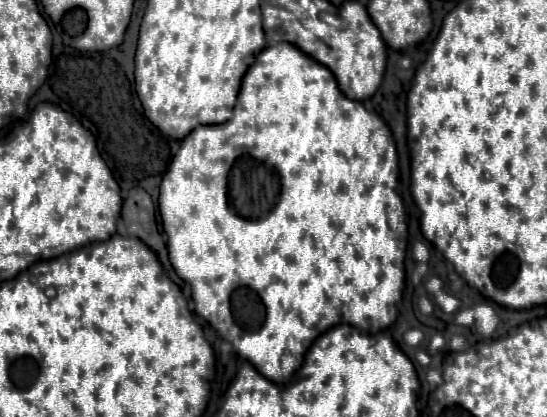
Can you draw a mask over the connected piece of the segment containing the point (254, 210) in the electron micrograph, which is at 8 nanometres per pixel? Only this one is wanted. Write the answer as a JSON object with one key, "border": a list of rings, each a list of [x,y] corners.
{"border":[[[278,43],[264,47],[254,65],[242,79],[242,89],[234,107],[234,117],[222,125],[200,125],[182,143],[174,155],[168,173],[160,183],[158,209],[164,231],[168,235],[168,257],[176,275],[190,283],[194,311],[204,317],[222,339],[234,345],[234,351],[254,365],[272,383],[286,383],[292,373],[302,365],[304,353],[312,341],[340,323],[356,325],[362,333],[384,331],[396,319],[396,301],[402,295],[404,285],[404,255],[406,255],[406,221],[404,205],[396,193],[398,181],[398,157],[396,145],[386,123],[368,113],[360,101],[352,101],[342,95],[334,75],[312,57],[304,55],[290,43]]]}

